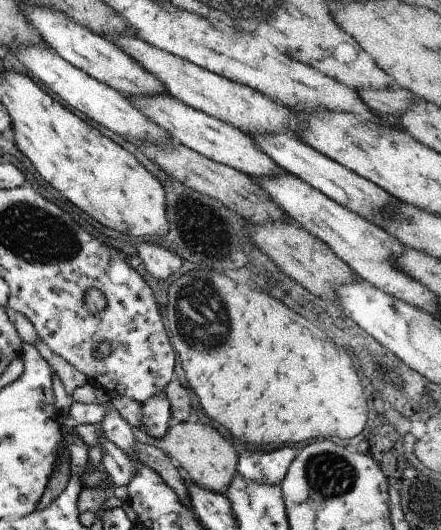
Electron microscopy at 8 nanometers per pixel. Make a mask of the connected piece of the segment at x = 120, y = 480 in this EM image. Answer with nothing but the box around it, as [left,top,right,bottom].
[98,433,137,487]

